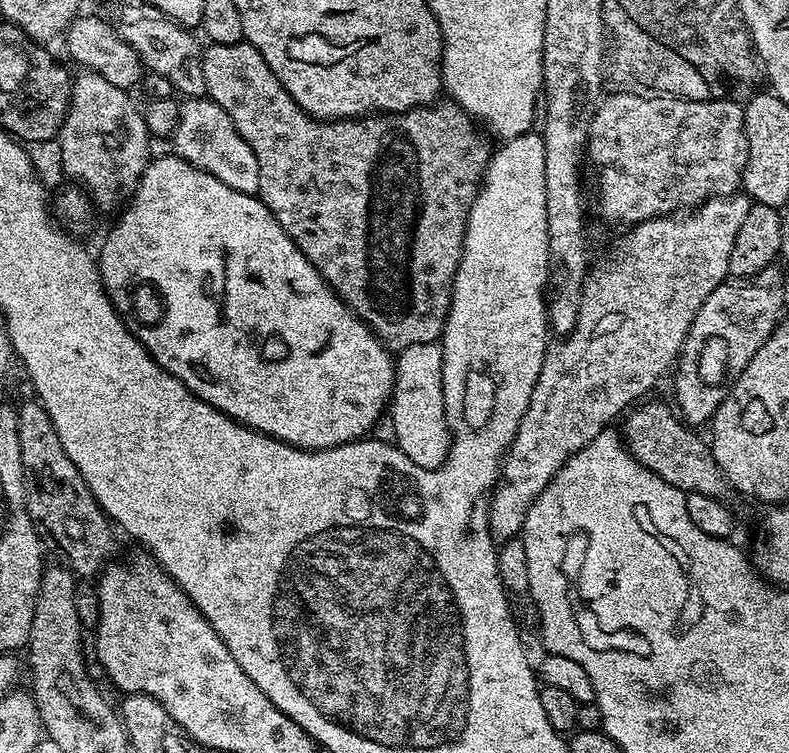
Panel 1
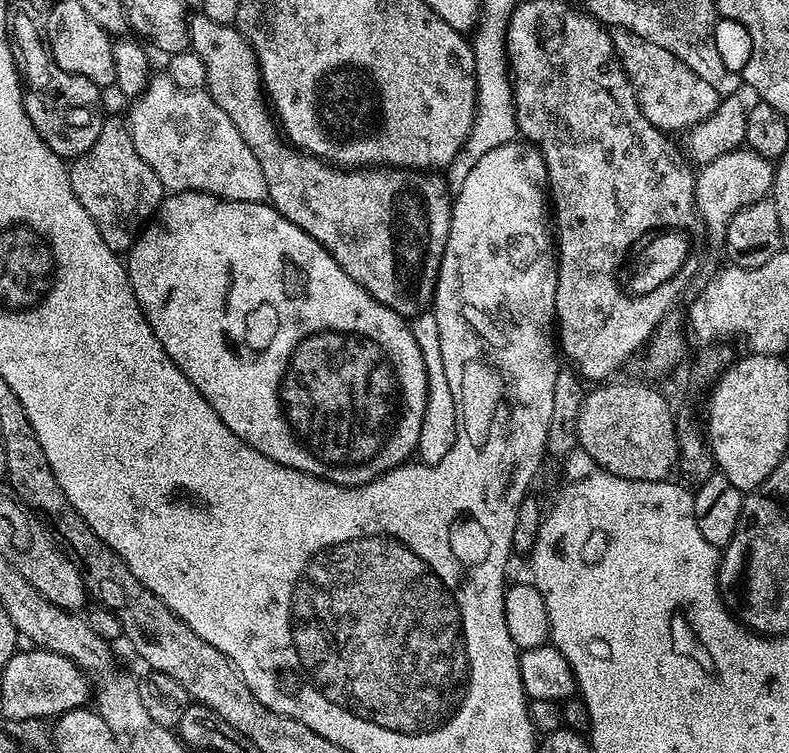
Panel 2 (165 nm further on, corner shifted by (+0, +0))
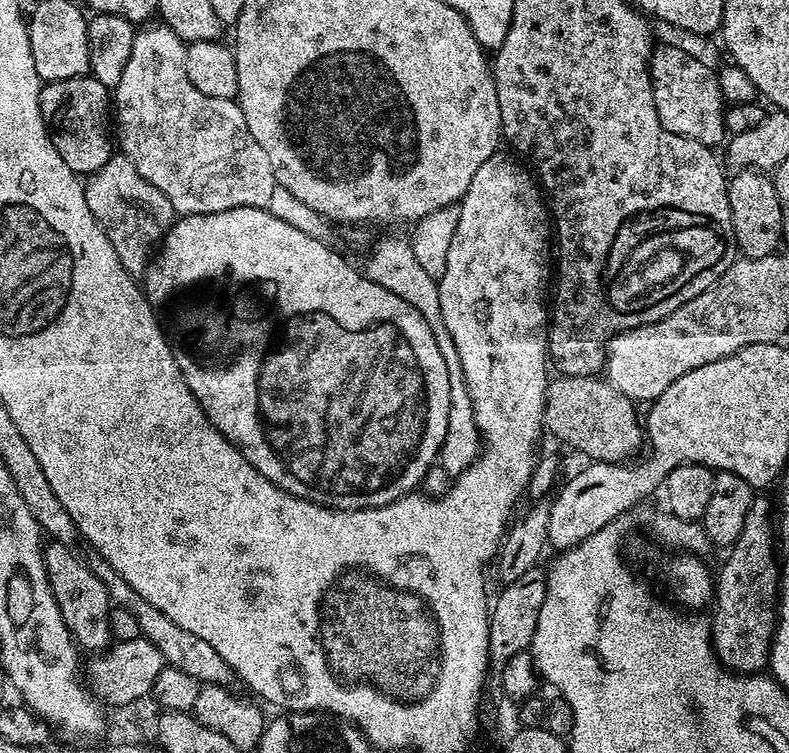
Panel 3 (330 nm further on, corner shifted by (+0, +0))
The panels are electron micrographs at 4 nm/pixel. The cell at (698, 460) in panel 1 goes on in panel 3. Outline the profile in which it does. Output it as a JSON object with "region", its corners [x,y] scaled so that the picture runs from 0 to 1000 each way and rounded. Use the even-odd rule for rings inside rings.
{"region":[[[710,499],[701,503],[695,511],[695,522],[692,523],[692,539],[689,541],[689,567],[697,575],[701,574],[707,583],[715,590],[721,590],[730,600],[736,600],[740,606],[747,606],[744,610],[750,614],[759,614],[762,616],[779,616],[785,618],[787,614],[796,614],[801,604],[811,595],[811,588],[817,588],[819,574],[814,567],[814,558],[806,554],[807,538],[793,523],[788,523],[785,518],[776,514],[769,503],[757,502],[755,499]]]}

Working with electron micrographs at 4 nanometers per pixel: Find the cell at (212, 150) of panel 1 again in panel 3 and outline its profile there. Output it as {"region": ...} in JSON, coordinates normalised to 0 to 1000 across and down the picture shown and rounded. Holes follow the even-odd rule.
{"region":[[[183,35],[176,39],[170,50],[170,62],[165,66],[165,78],[160,82],[160,93],[155,93],[155,109],[150,109],[150,114],[144,118],[144,175],[152,179],[152,191],[150,186],[150,197],[156,206],[165,210],[165,215],[170,215],[170,220],[175,220],[175,231],[180,231],[180,236],[185,236],[185,242],[190,242],[190,247],[200,247],[200,252],[205,252],[205,258],[210,258],[210,263],[215,268],[215,274],[228,287],[245,287],[246,284],[271,284],[272,282],[285,282],[286,279],[297,279],[298,276],[338,276],[342,268],[342,258],[350,247],[347,236],[347,220],[342,220],[342,210],[337,210],[337,199],[332,199],[332,194],[327,194],[327,189],[322,189],[322,178],[317,178],[317,167],[312,167],[312,157],[307,151],[303,137],[299,133],[288,133],[286,130],[266,130],[266,125],[256,125],[256,120],[251,120],[251,114],[246,114],[246,109],[241,109],[241,102],[236,100],[236,60],[228,49],[221,46],[214,37],[199,35],[199,37],[188,37],[193,35]]]}

